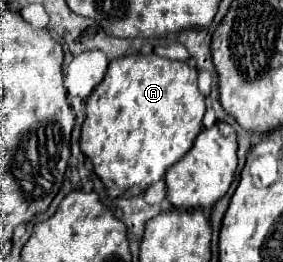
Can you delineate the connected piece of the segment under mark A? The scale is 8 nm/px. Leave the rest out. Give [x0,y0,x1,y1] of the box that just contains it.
[79,53,205,199]

